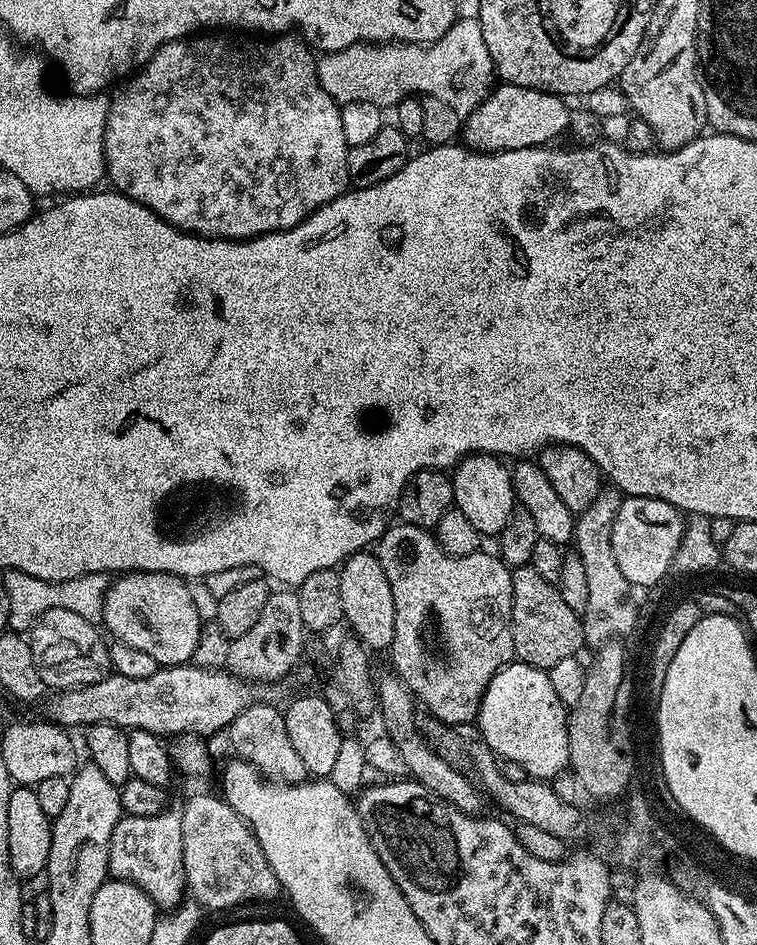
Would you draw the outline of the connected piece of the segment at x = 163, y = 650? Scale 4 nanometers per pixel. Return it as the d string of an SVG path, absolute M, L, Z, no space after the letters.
M125 572L117 575L109 583L105 592L103 626L112 631L112 640L134 646L154 658L157 665L171 666L186 664L191 661L195 646L198 645L202 617L196 609L196 600L187 588L185 581L179 576L171 576L168 572Z

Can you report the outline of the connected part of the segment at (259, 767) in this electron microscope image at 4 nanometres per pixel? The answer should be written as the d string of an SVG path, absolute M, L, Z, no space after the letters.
M253 702L228 725L227 736L233 750L236 751L233 753L248 764L253 764L261 777L271 778L281 784L299 784L309 779L306 766L302 766L302 758L298 758L298 753L286 735L286 722L279 707L276 709L272 704Z

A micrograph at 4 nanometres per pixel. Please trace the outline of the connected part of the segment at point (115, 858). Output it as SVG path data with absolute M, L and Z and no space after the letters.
M168 806L153 816L121 815L114 834L110 834L108 874L113 880L125 880L138 886L156 903L157 909L180 907L186 896L181 809Z

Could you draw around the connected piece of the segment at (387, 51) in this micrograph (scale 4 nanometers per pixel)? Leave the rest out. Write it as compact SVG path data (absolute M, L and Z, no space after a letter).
M475 15L456 19L450 30L432 44L361 42L337 52L325 52L317 59L316 73L326 94L341 106L350 102L394 106L403 96L419 94L442 98L462 118L479 106L494 84L490 50L486 50L482 26Z

